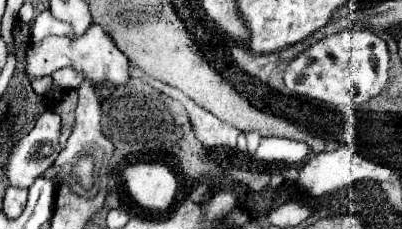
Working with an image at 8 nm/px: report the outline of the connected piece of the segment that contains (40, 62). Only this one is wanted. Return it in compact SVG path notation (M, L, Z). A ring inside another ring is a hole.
M91 25L85 35L77 37L75 41L69 41L65 37L45 37L41 43L29 45L27 57L25 57L25 77L27 83L31 83L37 77L53 75L57 69L73 67L83 73L85 79L91 79L95 85L109 81L113 85L125 85L129 81L129 61L127 57L115 47L111 37L103 31L101 25Z

